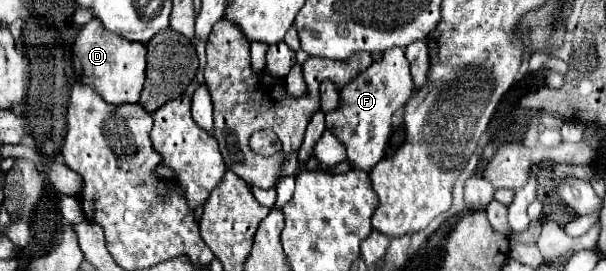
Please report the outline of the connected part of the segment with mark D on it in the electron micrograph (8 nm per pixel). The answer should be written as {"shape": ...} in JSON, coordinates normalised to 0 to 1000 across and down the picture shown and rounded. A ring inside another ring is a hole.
{"shape":[[[153,70],[130,114],[120,159],[120,255],[127,299],[157,328],[183,387],[226,380],[239,299],[239,166],[183,129]]]}

